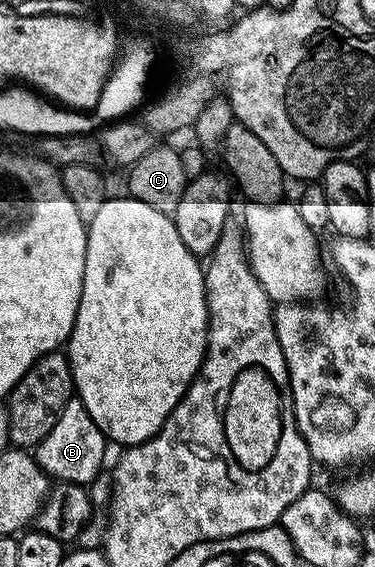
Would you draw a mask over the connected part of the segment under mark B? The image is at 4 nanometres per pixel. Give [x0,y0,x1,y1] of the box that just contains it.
[33,397,108,485]

